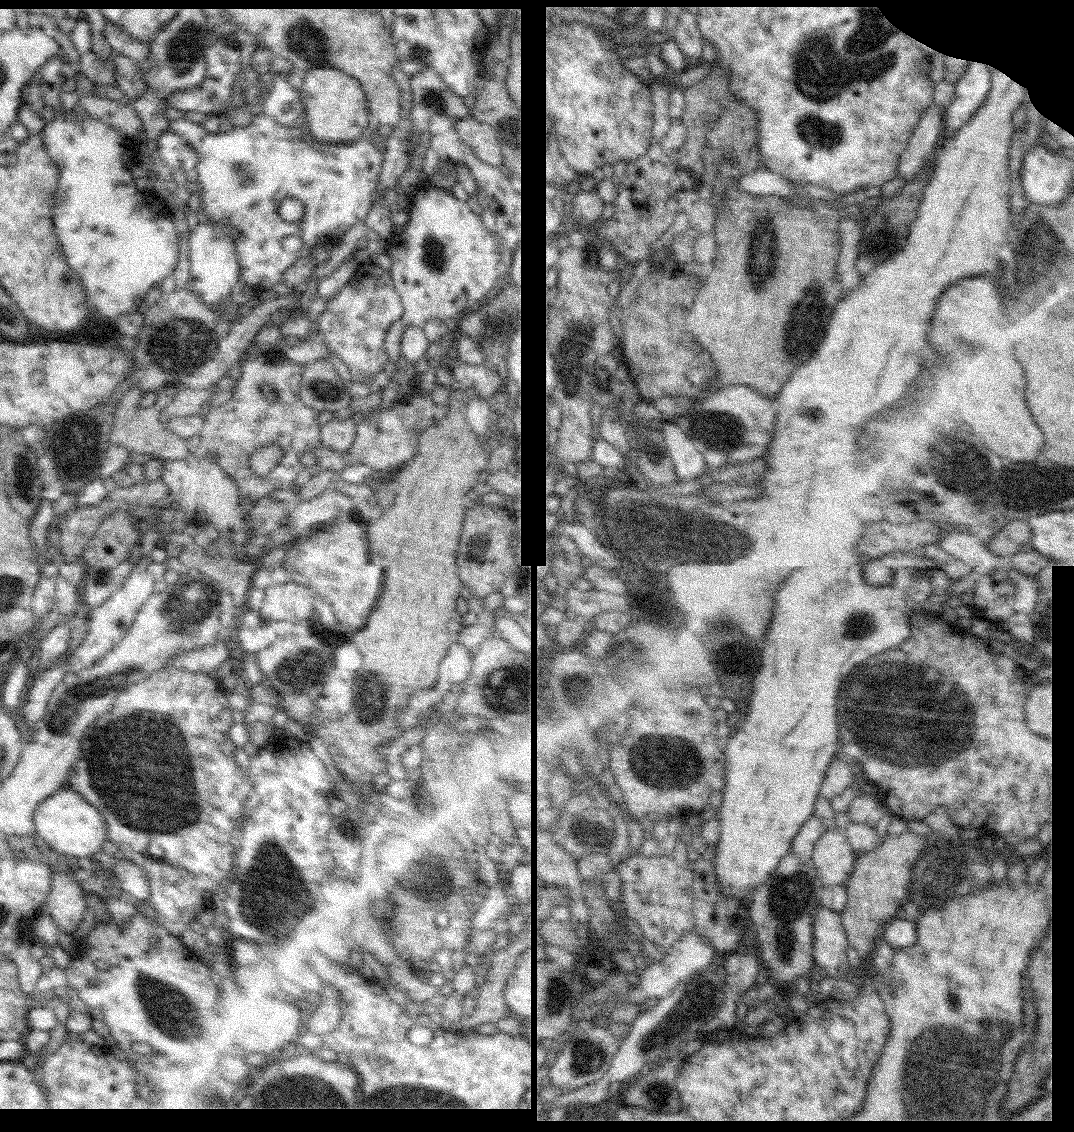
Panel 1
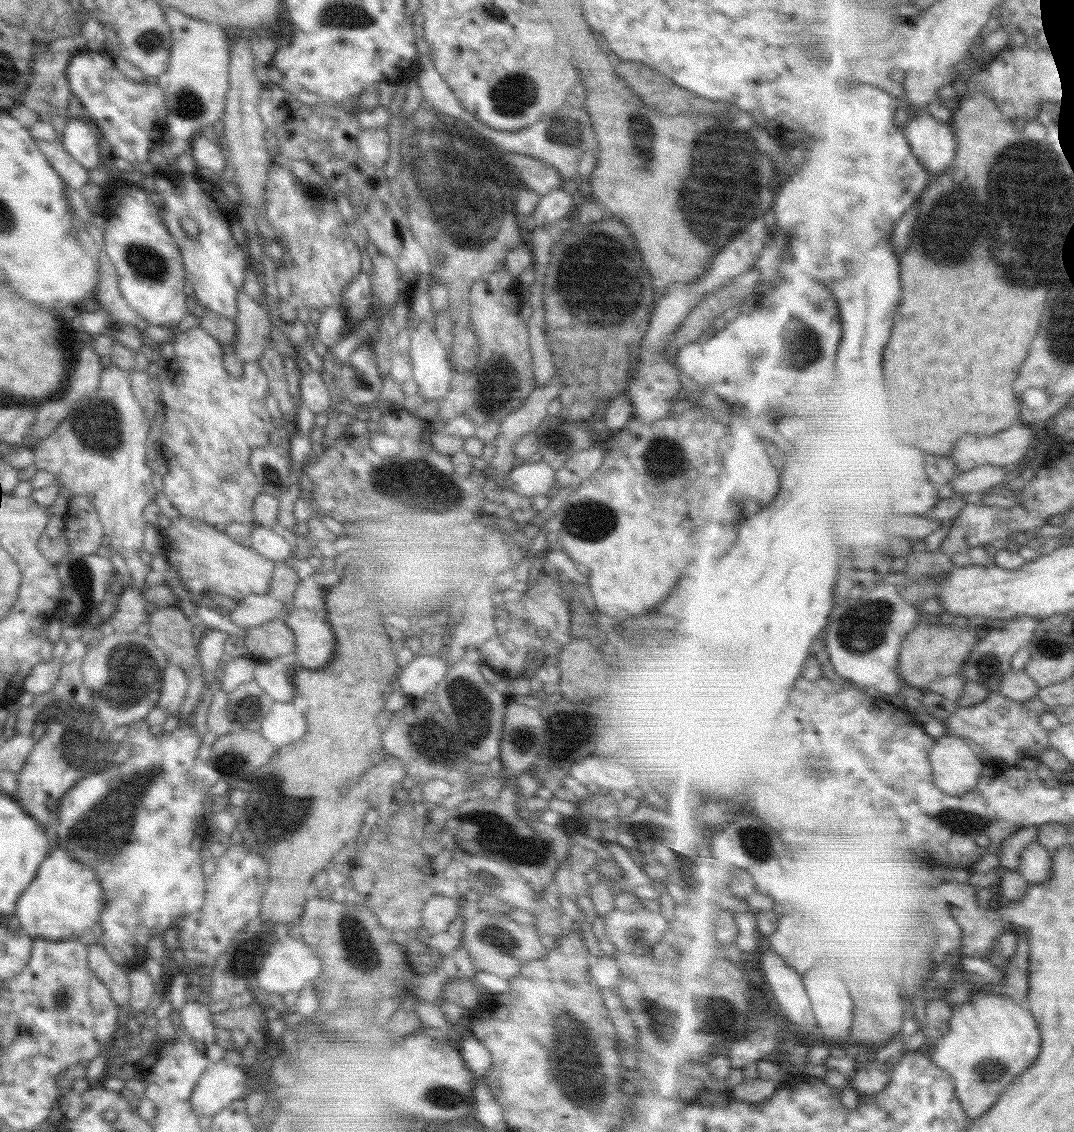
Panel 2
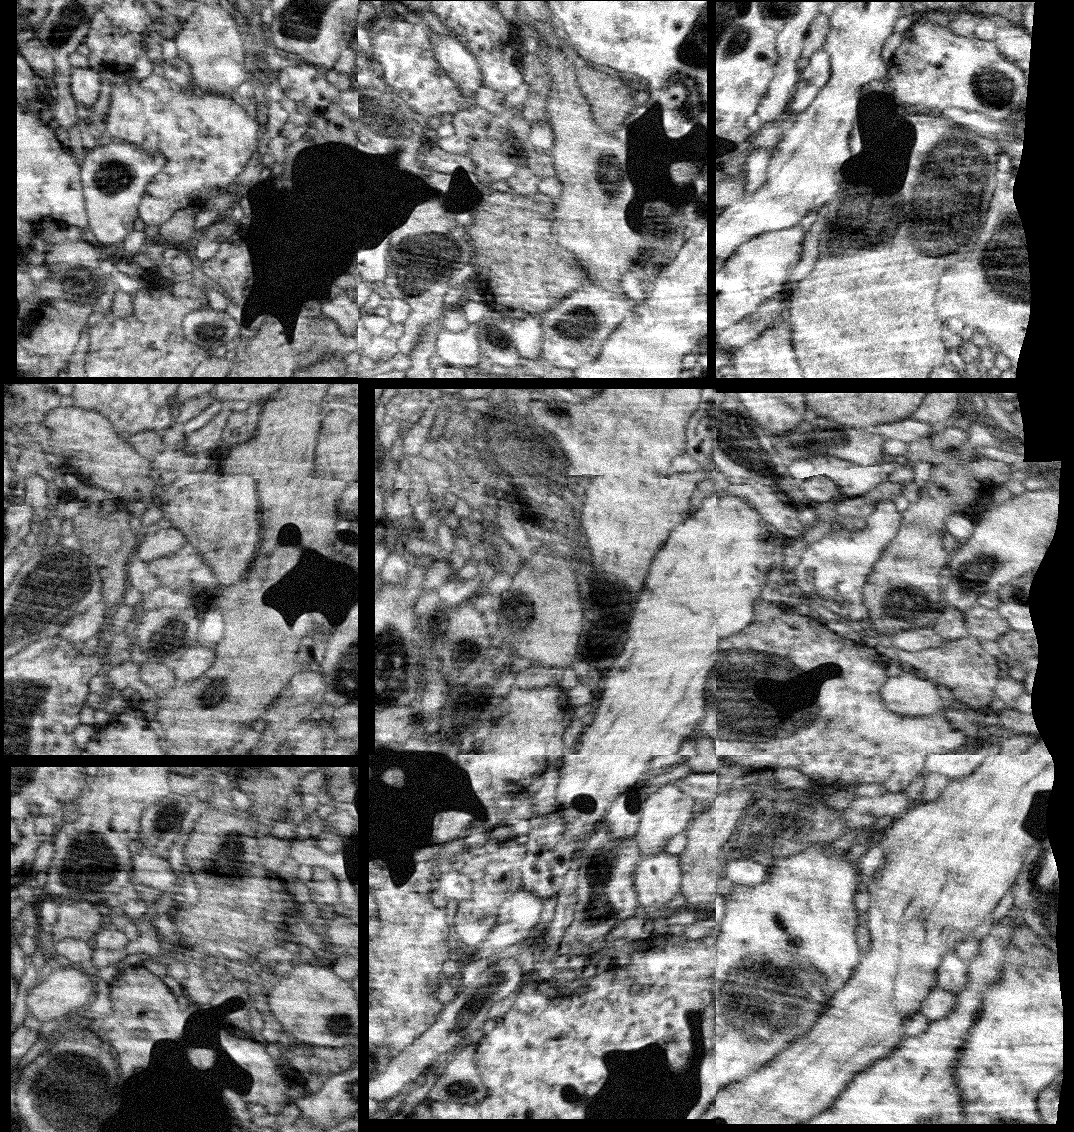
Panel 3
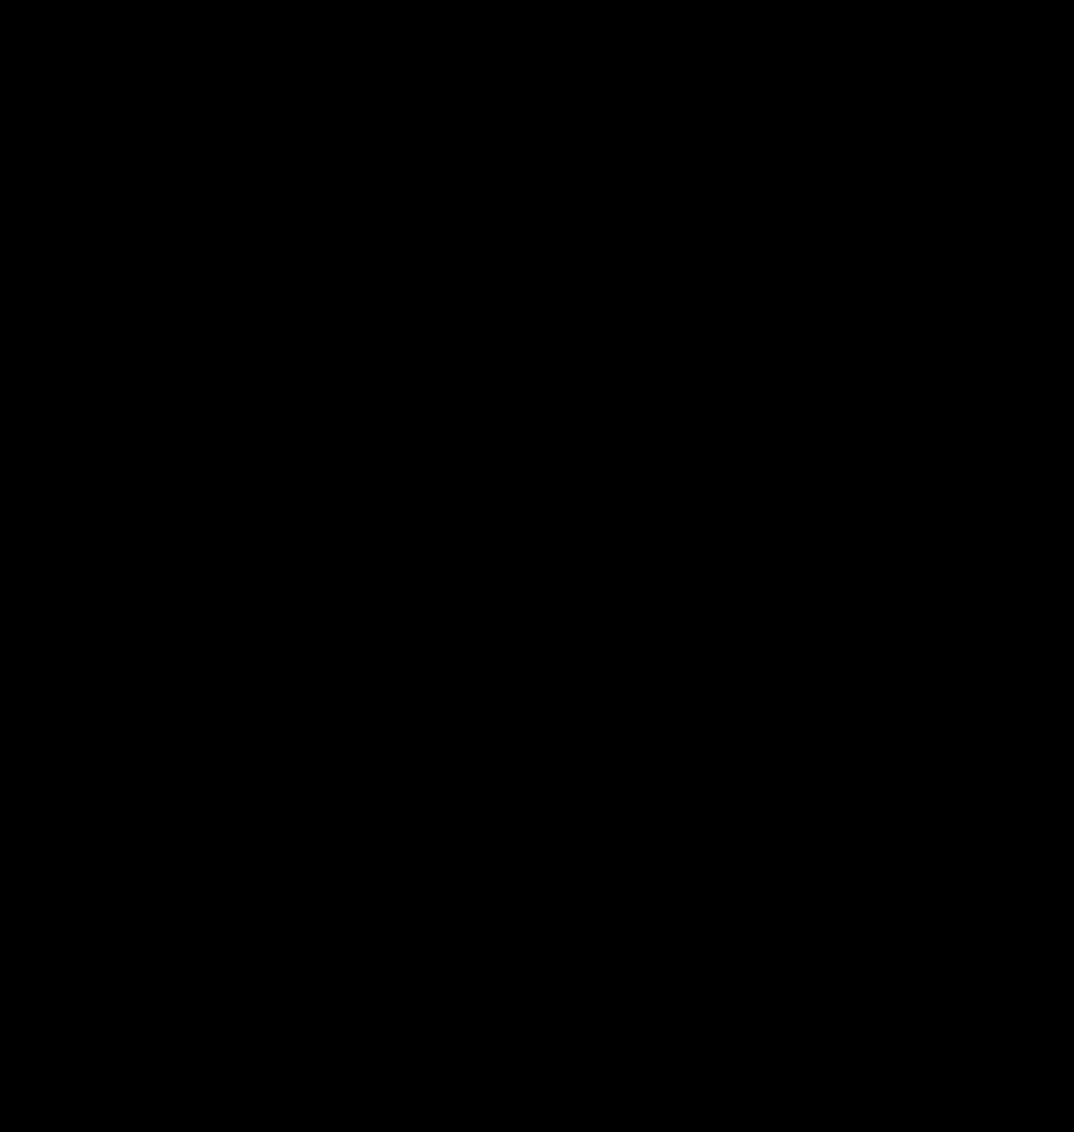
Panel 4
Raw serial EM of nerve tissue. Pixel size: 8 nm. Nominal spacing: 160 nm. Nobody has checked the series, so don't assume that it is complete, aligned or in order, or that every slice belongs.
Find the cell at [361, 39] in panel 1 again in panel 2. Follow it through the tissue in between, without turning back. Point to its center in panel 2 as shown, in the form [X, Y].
[146, 40]

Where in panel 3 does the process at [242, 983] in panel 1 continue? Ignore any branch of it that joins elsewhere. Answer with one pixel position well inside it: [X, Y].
[73, 924]

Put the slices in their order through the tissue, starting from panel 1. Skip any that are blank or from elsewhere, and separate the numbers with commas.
1, 3, 2

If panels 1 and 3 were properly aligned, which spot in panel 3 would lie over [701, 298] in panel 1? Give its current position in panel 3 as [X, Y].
[555, 232]

